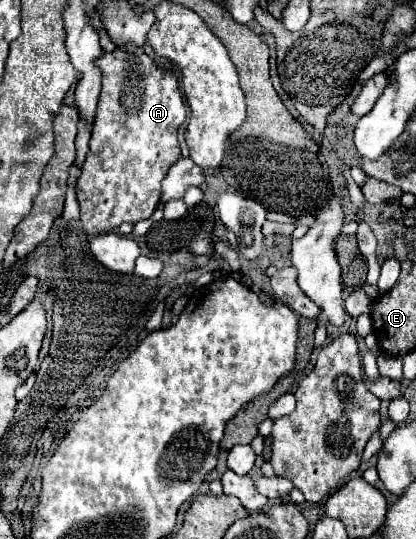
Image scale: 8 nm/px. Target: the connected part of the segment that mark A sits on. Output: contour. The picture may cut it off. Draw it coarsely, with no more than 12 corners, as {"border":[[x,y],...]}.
{"border":[[102,52],[76,184],[88,236],[148,220],[182,156],[178,78]]}

